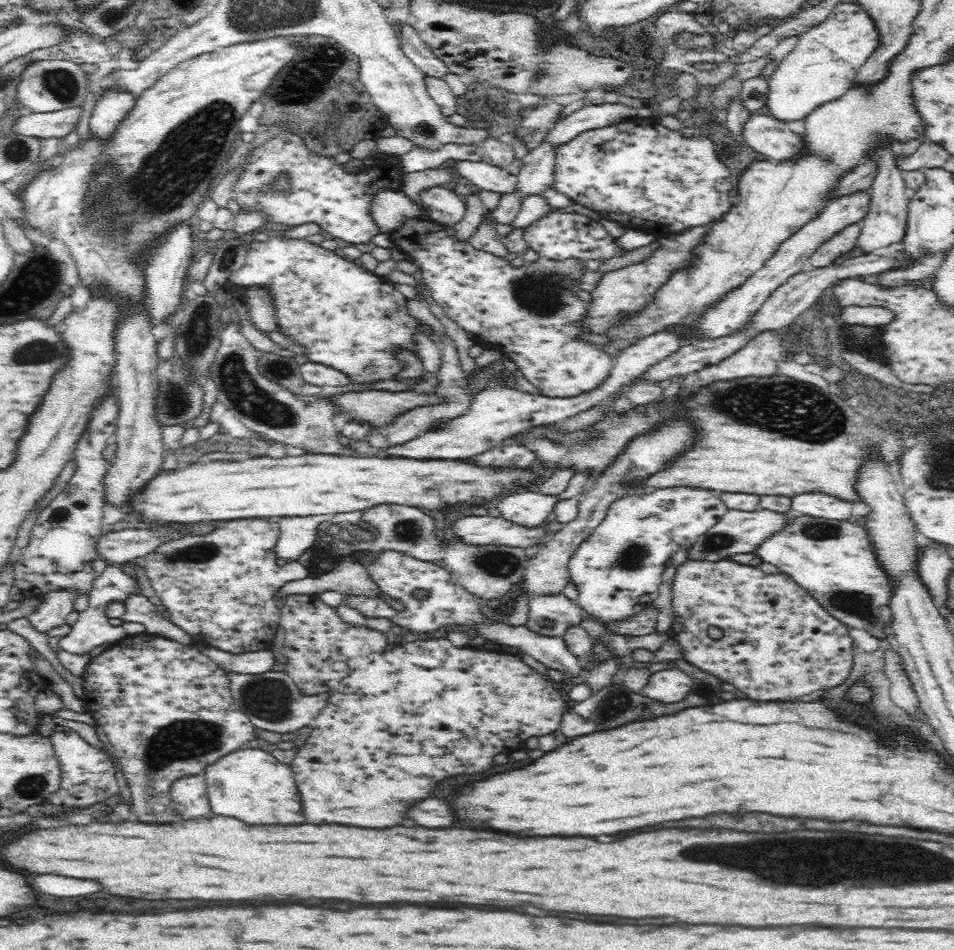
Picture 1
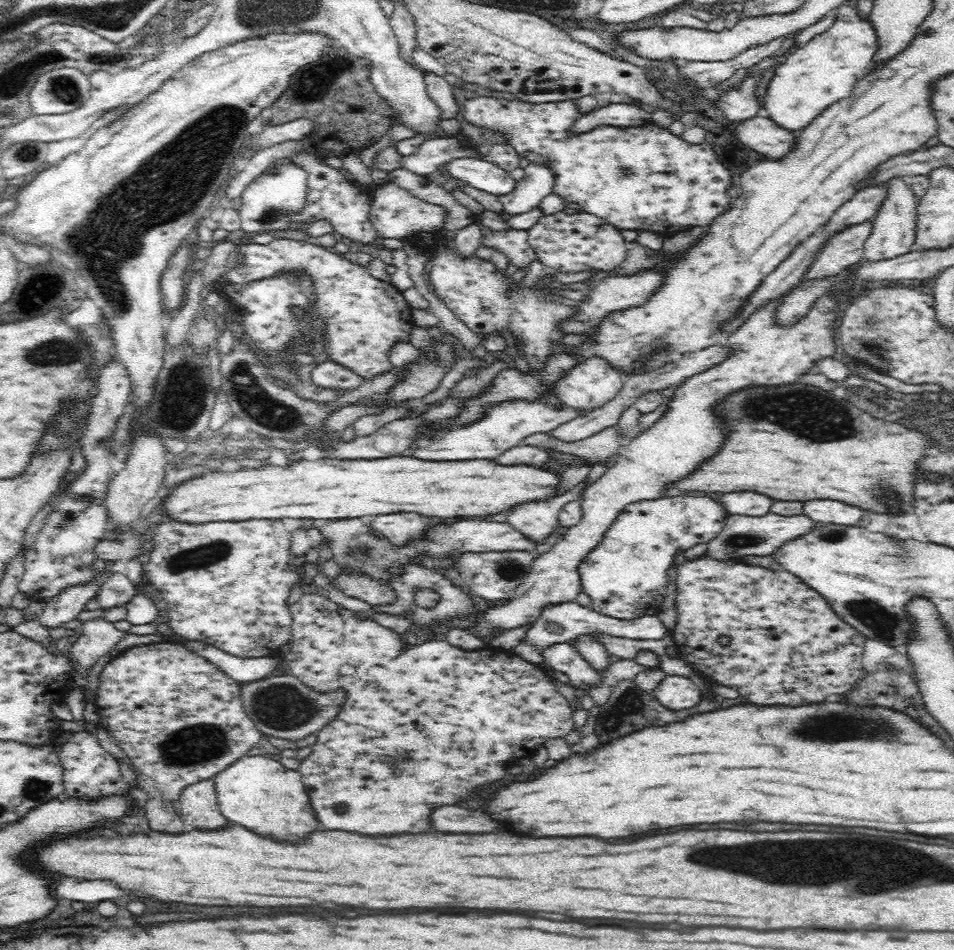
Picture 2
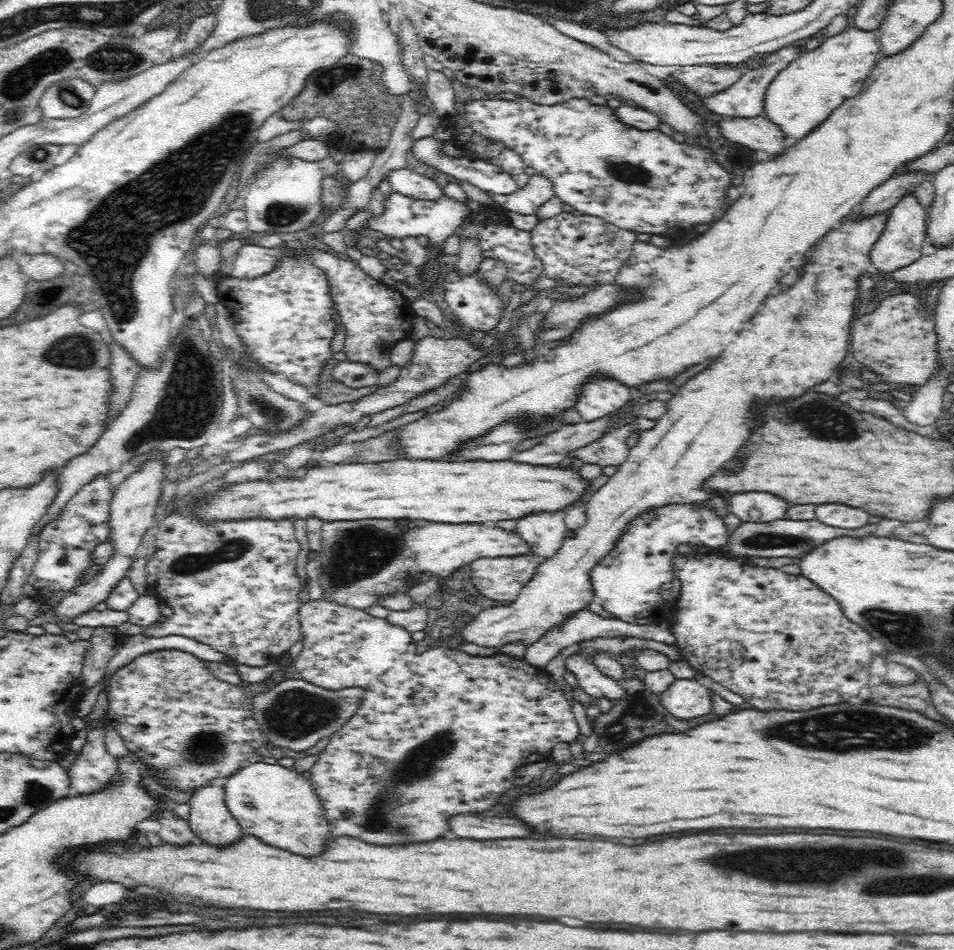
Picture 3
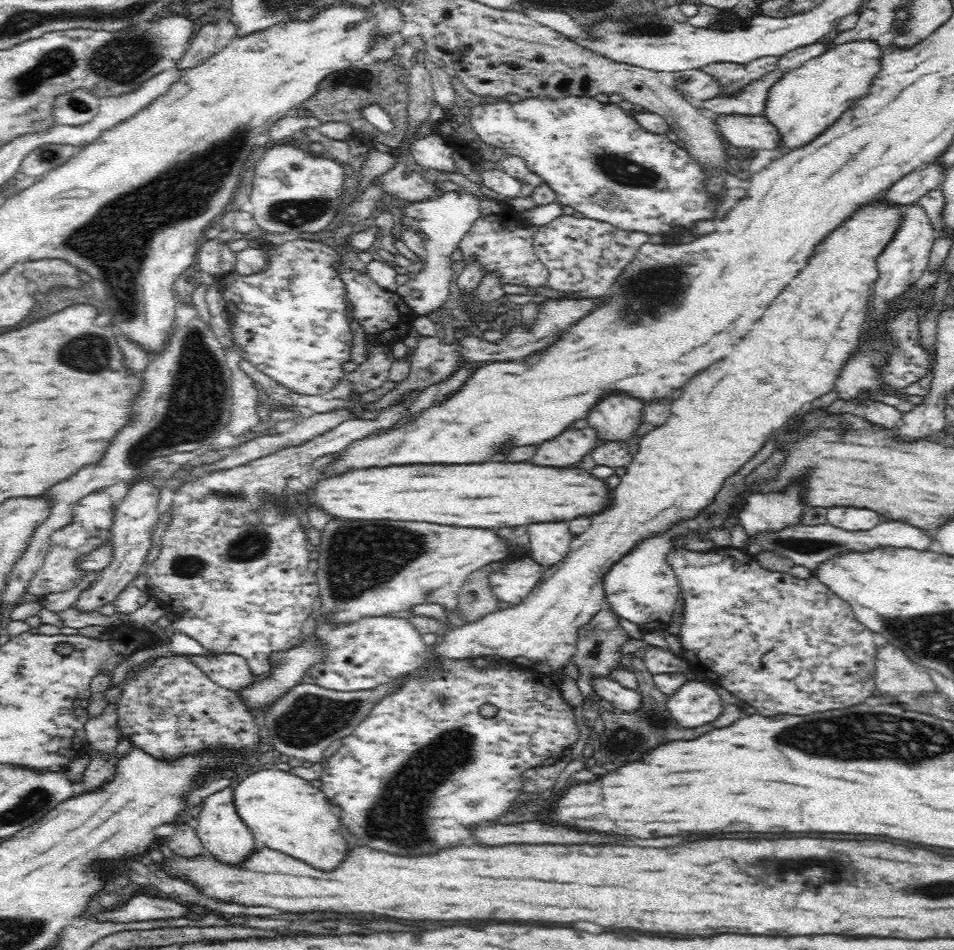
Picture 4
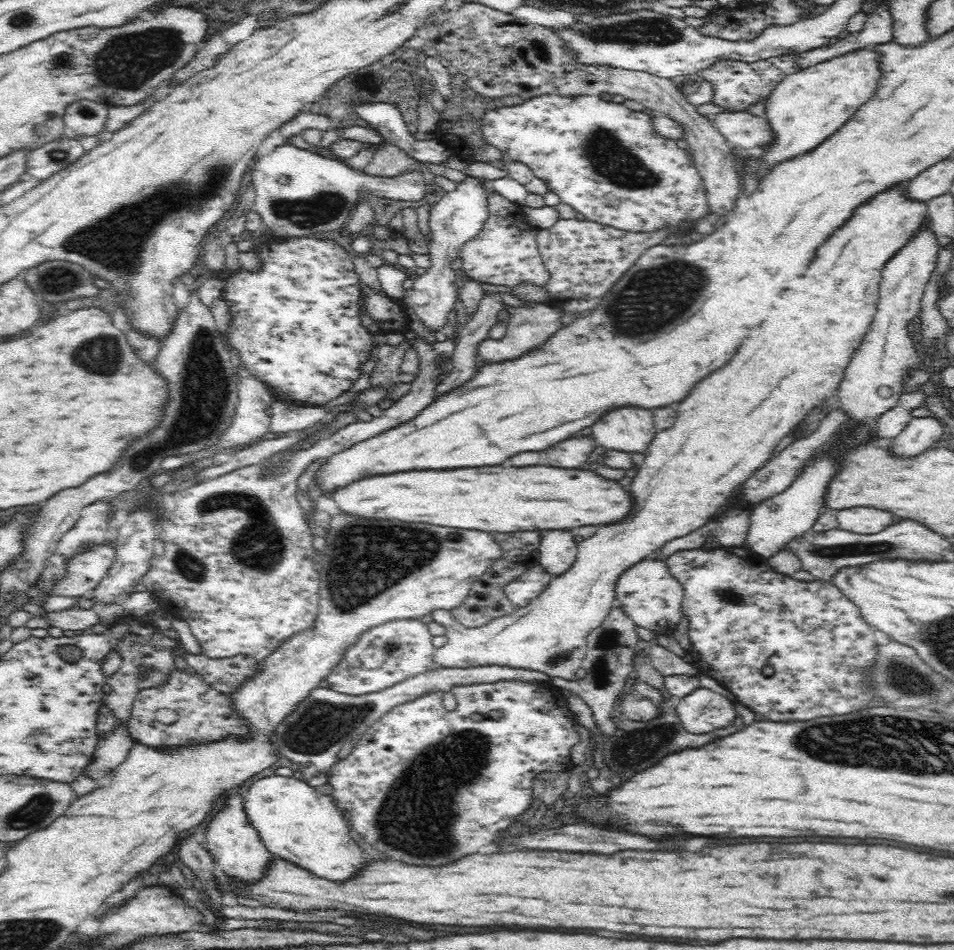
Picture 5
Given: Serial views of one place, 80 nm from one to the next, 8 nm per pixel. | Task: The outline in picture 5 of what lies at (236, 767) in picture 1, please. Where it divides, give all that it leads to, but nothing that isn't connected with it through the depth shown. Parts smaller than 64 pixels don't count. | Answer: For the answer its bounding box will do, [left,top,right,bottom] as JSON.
[241,773,366,880]

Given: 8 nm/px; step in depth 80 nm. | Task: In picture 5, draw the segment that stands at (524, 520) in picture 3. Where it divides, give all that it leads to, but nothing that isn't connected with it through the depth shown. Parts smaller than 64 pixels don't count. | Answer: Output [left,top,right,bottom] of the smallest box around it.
[536,530,576,575]

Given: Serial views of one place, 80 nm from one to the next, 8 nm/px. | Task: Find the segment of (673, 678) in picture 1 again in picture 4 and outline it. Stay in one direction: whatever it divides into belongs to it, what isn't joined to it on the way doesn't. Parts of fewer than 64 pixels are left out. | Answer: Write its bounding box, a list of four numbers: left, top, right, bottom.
[666,679,724,726]

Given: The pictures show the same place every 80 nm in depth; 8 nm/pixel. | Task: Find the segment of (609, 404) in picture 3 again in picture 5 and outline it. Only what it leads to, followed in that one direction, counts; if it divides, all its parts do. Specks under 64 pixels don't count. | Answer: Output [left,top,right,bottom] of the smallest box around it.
[590,405,656,454]

